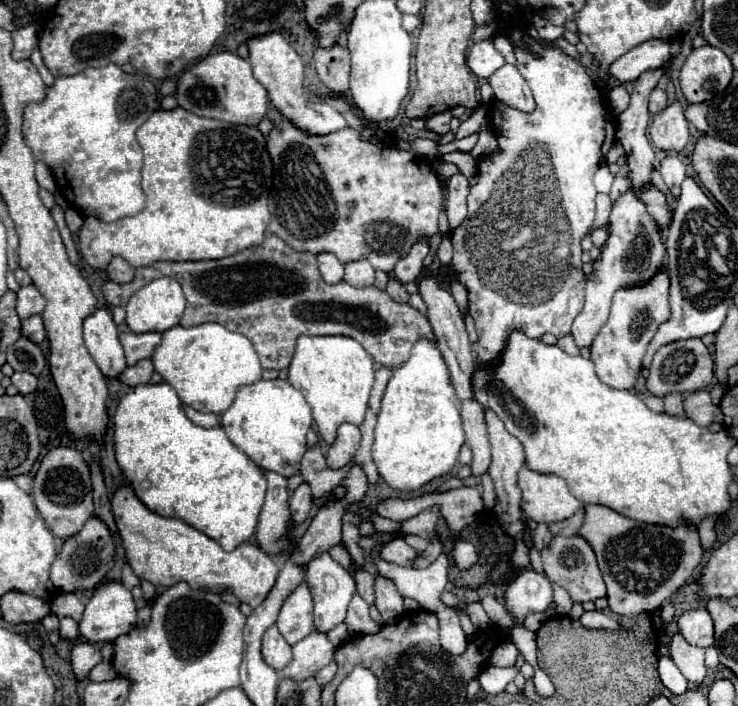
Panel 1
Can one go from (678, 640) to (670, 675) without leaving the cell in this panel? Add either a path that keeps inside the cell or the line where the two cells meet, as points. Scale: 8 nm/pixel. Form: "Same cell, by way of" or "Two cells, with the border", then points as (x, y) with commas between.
Two cells, with the border (670, 655), (677, 668), (681, 671), (681, 674), (688, 680), (690, 686)

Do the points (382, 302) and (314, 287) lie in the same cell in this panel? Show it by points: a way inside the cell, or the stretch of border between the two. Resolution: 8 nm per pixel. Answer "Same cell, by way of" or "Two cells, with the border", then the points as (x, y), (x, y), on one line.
Same cell, by way of (345, 296)

